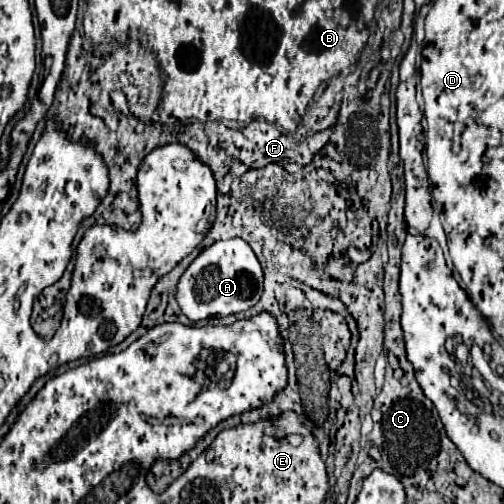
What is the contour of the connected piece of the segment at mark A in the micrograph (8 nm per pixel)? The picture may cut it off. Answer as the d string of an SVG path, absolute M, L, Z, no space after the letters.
M242 238L218 240L198 254L186 268L176 286L176 300L180 310L192 320L206 320L212 316L230 316L252 308L262 296L264 272L254 250Z

